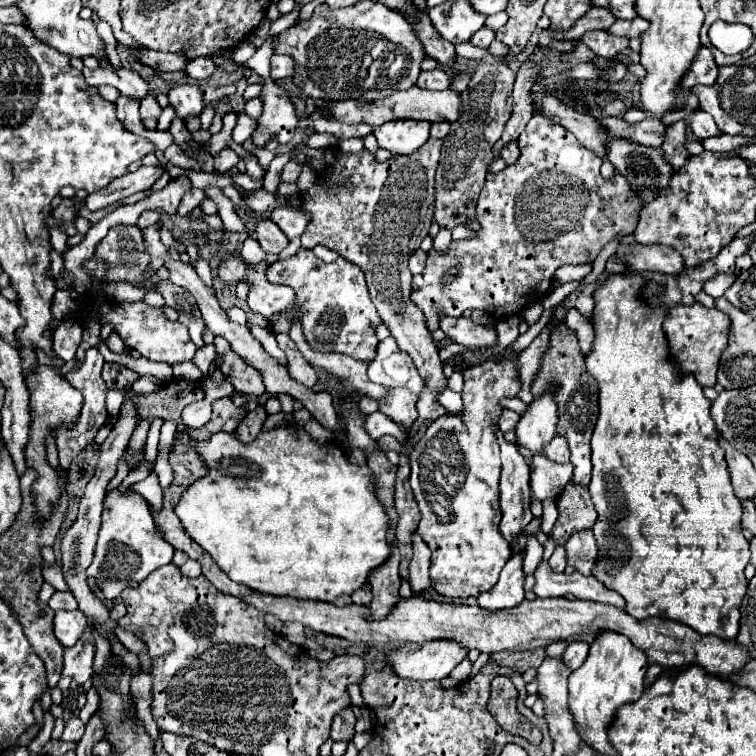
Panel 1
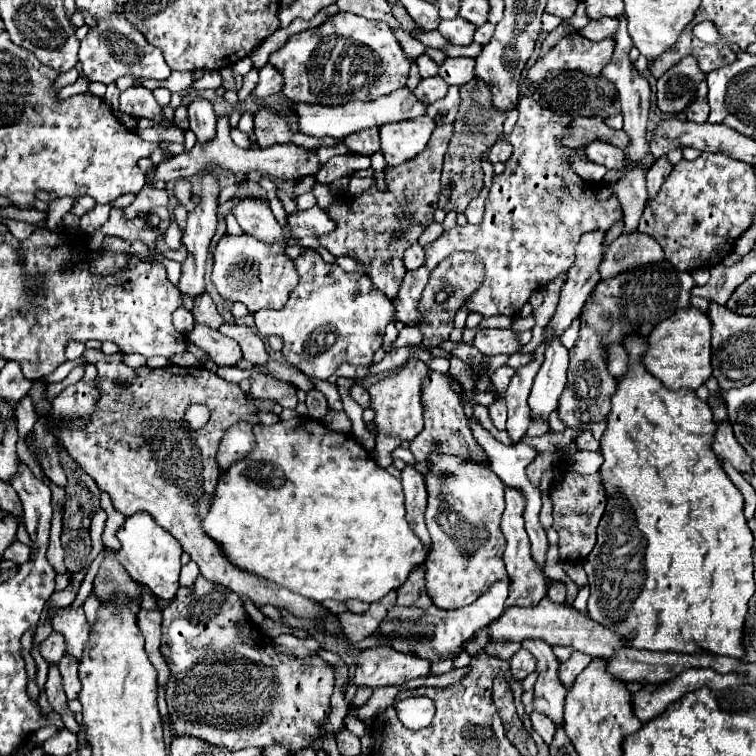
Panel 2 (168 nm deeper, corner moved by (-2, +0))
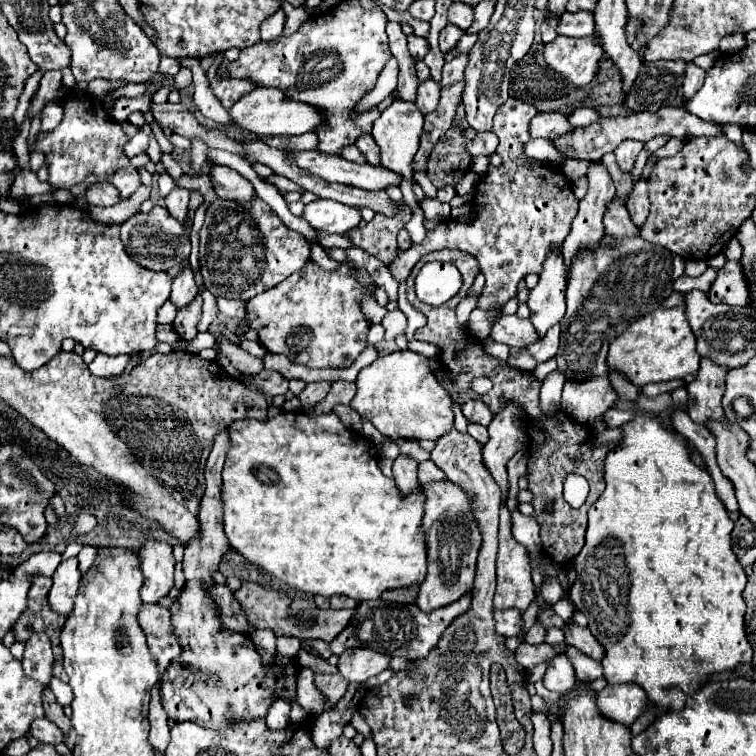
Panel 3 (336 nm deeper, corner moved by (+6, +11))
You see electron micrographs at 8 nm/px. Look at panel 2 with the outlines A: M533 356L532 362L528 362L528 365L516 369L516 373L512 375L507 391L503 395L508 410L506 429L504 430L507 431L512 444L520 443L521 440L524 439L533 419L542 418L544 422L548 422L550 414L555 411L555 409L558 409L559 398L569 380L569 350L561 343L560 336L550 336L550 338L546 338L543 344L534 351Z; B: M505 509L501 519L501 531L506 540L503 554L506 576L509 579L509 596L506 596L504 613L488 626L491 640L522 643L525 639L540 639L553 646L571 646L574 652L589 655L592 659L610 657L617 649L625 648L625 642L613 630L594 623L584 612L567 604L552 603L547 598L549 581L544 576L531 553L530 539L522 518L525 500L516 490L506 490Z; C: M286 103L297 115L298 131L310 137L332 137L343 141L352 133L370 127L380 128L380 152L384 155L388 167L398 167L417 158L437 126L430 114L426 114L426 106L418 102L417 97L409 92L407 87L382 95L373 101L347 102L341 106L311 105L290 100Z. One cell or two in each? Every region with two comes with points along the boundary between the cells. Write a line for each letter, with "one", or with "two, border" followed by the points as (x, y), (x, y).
A: two, border (543, 343), (544, 353), (527, 397), (528, 407), (533, 418)
B: two, border (546, 596), (534, 606), (512, 605), (505, 609)
C: two, border (425, 114), (389, 122), (379, 127)

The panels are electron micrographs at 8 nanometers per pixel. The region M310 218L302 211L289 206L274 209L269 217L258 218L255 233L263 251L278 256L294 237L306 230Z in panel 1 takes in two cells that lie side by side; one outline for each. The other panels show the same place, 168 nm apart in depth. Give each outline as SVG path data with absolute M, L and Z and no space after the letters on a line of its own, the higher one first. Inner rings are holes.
M281 206L274 209L269 214L269 218L275 223L275 226L279 227L280 231L283 231L289 240L303 235L310 220L308 215L302 211L302 208L298 210L289 206Z
M269 217L258 218L256 223L254 231L257 234L256 241L259 242L263 251L278 256L289 245L289 238L275 226Z

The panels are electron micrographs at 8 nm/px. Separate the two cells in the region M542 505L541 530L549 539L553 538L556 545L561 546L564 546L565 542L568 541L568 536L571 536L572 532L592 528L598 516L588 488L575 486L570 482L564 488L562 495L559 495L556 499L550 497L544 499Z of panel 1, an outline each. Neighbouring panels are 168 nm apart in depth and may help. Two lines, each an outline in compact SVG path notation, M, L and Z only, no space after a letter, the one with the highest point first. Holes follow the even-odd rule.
M569 482L562 495L556 498L556 505L559 518L550 532L556 545L564 546L572 532L592 528L597 520L598 513L589 490L583 486Z
M547 498L542 501L543 505L543 515L542 515L542 523L541 530L547 535L549 539L551 539L550 532L553 530L552 528L555 526L557 518L559 518L558 509L556 505L555 498Z

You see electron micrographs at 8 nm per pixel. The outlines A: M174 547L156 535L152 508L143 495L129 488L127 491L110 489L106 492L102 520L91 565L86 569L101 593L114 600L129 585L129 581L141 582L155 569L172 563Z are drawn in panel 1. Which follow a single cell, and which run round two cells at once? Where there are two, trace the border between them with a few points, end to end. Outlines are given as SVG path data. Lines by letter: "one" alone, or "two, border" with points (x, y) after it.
A: one

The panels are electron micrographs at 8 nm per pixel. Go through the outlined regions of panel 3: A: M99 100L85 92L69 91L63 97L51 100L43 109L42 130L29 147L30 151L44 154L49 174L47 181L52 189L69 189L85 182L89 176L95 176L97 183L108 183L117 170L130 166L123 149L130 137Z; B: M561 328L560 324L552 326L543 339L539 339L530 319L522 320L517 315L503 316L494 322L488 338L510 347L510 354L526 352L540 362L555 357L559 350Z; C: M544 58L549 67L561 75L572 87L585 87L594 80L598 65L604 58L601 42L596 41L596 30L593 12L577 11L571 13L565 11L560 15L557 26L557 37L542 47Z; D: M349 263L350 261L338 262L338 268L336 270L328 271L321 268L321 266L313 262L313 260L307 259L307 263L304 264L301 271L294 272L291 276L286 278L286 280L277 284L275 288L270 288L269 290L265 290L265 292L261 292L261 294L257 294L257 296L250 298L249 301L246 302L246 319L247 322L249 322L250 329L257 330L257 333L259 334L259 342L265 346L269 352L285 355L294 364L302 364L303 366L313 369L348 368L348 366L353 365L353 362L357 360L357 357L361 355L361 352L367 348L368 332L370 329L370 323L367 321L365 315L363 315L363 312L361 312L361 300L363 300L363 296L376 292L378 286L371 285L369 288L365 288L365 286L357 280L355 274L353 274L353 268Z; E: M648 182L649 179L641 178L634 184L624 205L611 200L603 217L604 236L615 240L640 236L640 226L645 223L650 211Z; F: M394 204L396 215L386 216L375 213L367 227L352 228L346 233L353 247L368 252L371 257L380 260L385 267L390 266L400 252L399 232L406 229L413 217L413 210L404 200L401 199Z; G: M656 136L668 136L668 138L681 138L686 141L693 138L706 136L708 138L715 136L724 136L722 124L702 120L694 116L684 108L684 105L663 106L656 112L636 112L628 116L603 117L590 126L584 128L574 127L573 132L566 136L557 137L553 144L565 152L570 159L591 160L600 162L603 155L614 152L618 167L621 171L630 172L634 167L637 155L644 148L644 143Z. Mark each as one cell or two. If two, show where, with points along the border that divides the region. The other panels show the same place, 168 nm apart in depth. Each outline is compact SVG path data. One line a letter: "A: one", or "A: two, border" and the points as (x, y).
A: two, border (59, 99), (61, 106), (60, 120), (54, 128), (41, 130)
B: two, border (540, 340), (532, 341), (523, 346), (510, 347)
C: two, border (557, 35), (573, 37), (595, 35)
D: one
E: two, border (624, 205), (630, 218), (639, 227)
F: one
G: two, border (643, 143), (639, 139), (628, 138), (614, 151)

